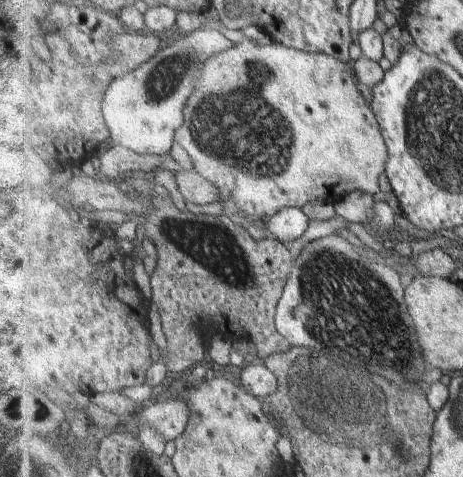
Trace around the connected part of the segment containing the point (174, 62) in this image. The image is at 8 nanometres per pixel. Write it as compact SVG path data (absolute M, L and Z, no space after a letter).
M197 28L170 46L163 44L155 56L136 70L115 78L104 97L104 116L111 138L133 152L163 155L171 151L176 131L184 124L185 110L194 97L194 84L204 74L202 68L213 56L227 52L238 39L217 29Z

